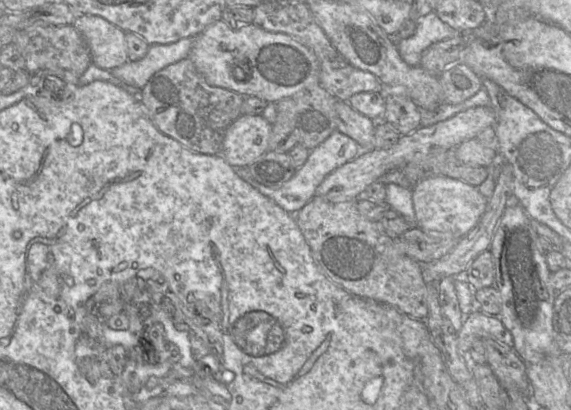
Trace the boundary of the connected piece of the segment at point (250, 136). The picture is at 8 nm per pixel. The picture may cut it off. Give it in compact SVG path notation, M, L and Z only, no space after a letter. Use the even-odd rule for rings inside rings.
M241 114L227 128L220 154L232 167L249 166L268 151L271 130L261 114Z

